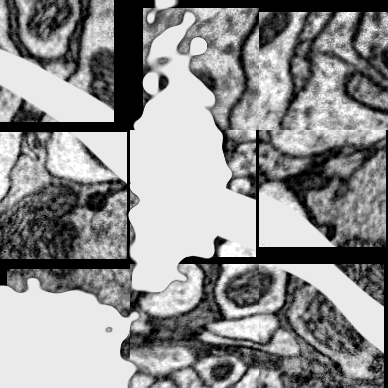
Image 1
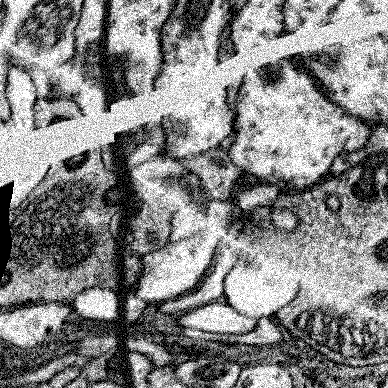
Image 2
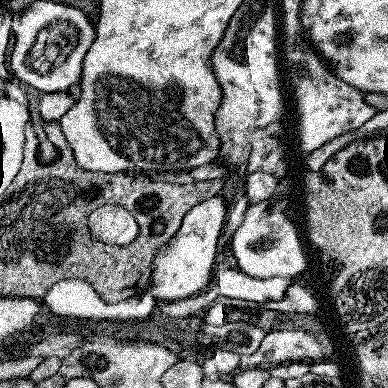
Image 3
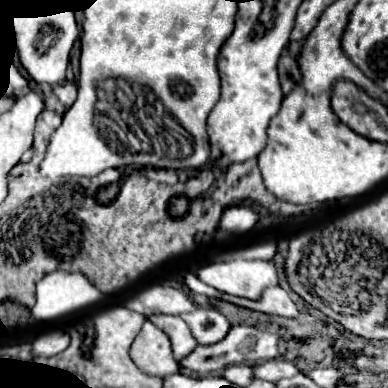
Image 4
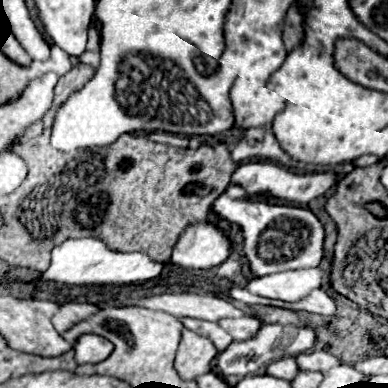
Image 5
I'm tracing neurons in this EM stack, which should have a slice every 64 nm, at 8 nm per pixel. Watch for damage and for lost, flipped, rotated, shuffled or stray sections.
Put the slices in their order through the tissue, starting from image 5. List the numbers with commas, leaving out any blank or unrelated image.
5, 4, 1, 3, 2

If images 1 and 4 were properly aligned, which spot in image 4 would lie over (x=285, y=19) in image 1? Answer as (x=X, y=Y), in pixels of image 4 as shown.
(x=267, y=20)

